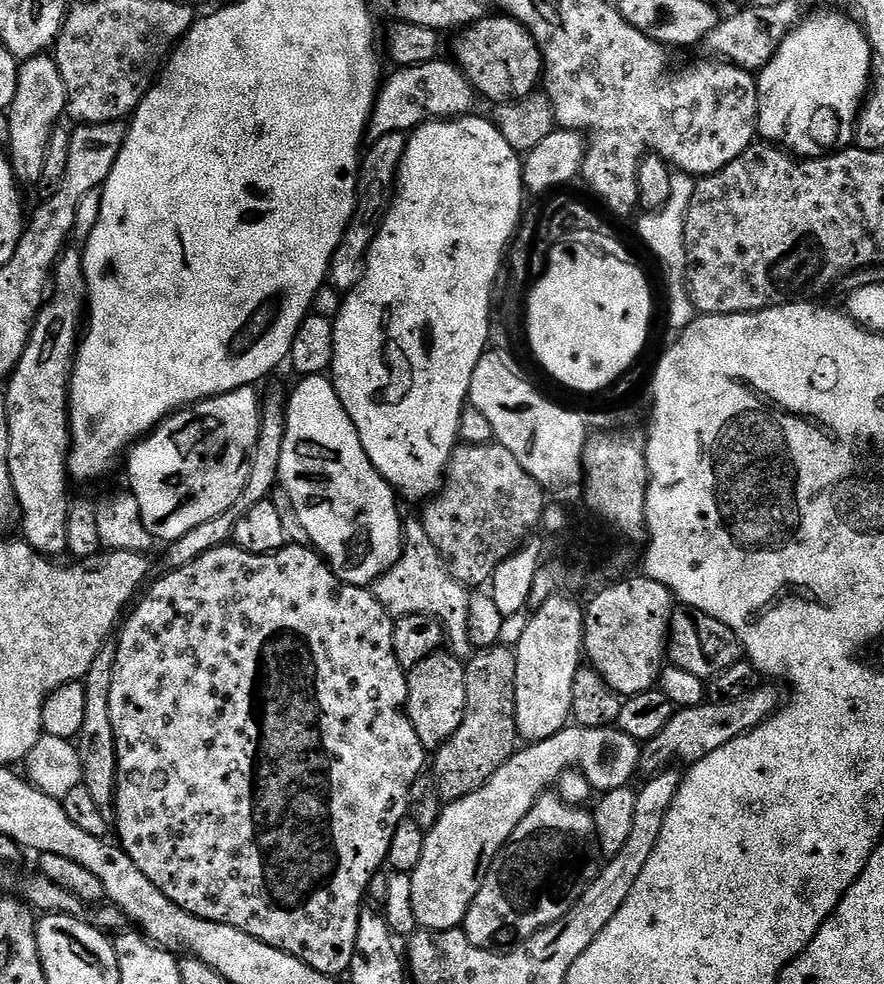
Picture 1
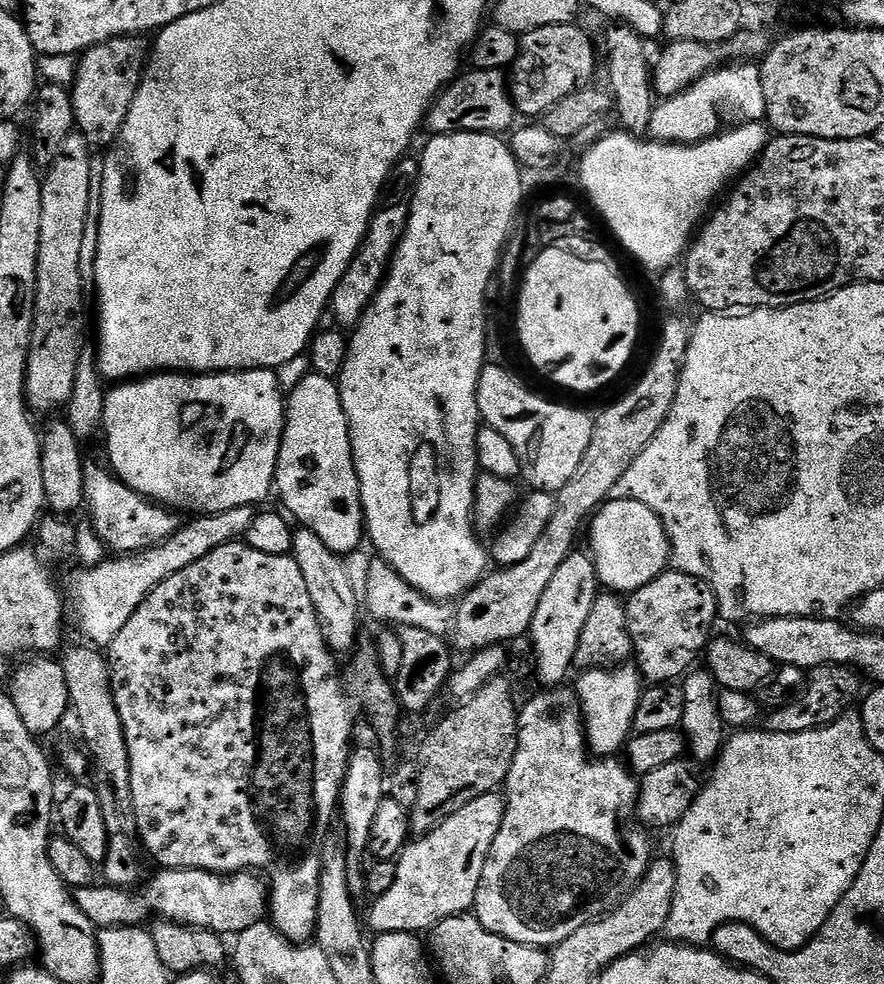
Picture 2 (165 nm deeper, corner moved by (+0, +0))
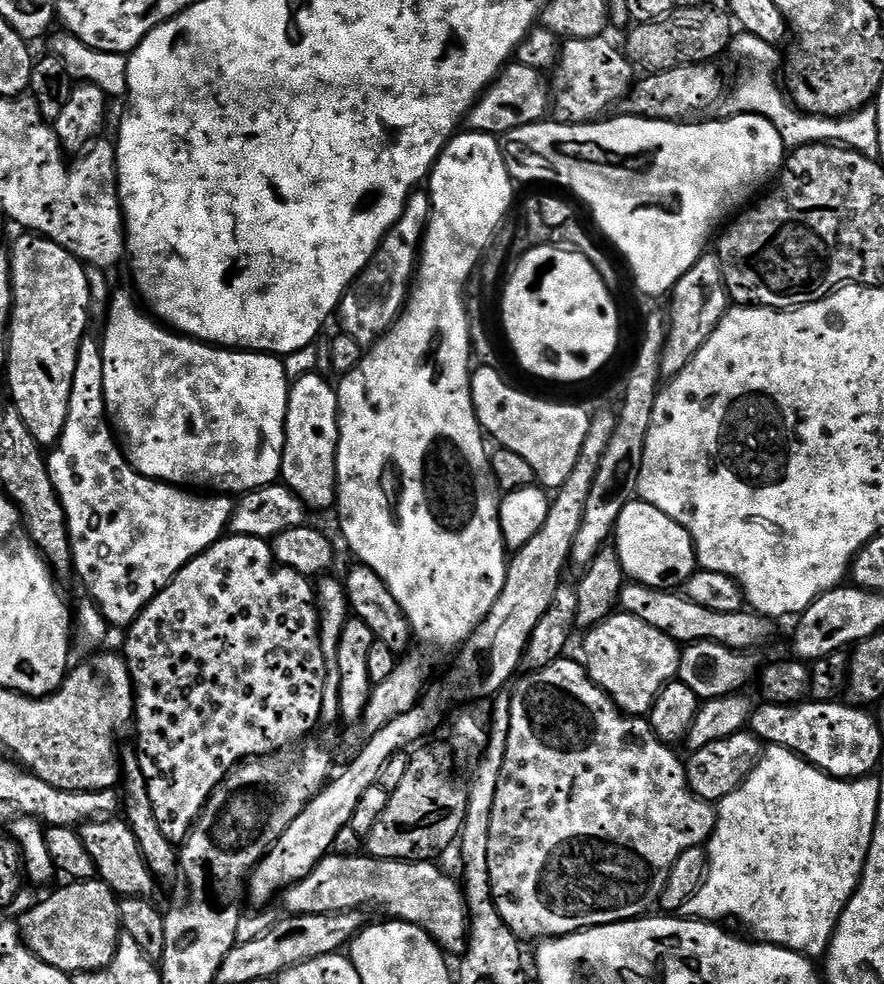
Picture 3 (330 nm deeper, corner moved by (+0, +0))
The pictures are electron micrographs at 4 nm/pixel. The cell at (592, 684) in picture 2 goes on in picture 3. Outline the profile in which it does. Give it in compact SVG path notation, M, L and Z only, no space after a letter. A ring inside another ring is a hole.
M620 610L606 617L597 628L587 629L582 663L588 677L630 716L647 717L657 694L674 679L680 670L681 645L662 630L646 626L642 618L634 618Z

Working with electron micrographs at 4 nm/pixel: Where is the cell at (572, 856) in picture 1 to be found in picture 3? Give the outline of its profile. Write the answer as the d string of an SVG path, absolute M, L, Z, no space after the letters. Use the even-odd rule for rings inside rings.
M568 659L555 660L550 666L521 675L515 681L510 692L512 705L506 756L502 763L501 777L498 778L497 793L494 794L493 812L490 814L489 874L493 902L502 922L516 937L525 941L540 942L545 938L569 936L584 928L616 924L620 920L639 920L651 913L660 903L660 895L664 893L674 862L678 862L678 858L686 850L707 845L716 825L715 807L709 801L700 799L688 786L685 761L679 760L672 753L675 751L660 741L645 717L621 712L620 707L608 697L608 693L588 677L588 672L579 659Z

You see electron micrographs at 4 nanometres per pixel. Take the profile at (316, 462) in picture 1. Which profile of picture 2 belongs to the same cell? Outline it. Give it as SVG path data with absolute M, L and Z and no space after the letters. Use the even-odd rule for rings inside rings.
M310 374L306 378L302 378L302 382L298 382L298 386L294 386L292 392L286 396L286 411L284 414L284 437L280 440L280 453L278 454L278 462L276 463L276 482L275 491L280 492L280 500L285 504L287 515L293 521L299 522L301 525L307 526L318 534L318 538L322 538L322 542L326 542L326 546L330 546L330 550L337 554L349 554L357 551L361 547L360 543L365 543L366 529L364 527L364 506L362 504L362 494L360 493L360 483L358 482L358 474L354 466L354 458L352 457L352 443L350 442L350 430L348 429L348 419L346 418L346 410L342 410L342 398L340 397L339 383L330 376L317 376Z

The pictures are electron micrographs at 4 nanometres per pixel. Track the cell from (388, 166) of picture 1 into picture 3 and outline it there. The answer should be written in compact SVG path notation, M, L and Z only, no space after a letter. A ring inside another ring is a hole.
M424 190L411 192L398 222L384 235L372 261L361 270L360 277L345 290L344 297L340 299L339 327L361 346L372 346L387 336L403 311L417 278L420 245L424 242L424 232L432 213L431 195Z

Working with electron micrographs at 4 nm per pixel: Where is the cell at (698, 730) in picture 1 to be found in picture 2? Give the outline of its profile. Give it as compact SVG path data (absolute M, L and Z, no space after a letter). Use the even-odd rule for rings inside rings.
M823 664L811 669L807 673L803 688L796 693L795 698L783 704L782 707L772 708L769 711L767 731L798 734L834 722L841 714L855 705L852 703L856 699L856 703L861 699L860 680L862 681L861 673L841 664Z

